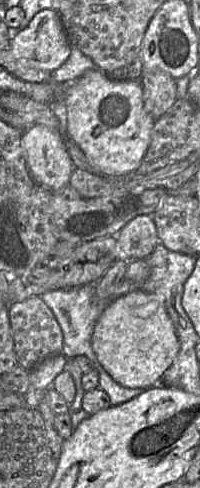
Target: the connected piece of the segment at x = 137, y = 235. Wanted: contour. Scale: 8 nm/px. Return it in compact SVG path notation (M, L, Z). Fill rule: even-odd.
M138 215L116 235L116 260L131 261L148 258L158 243L151 215Z

